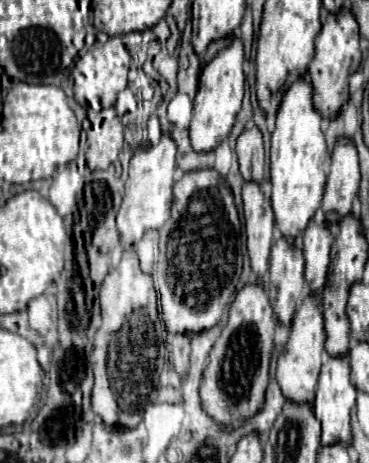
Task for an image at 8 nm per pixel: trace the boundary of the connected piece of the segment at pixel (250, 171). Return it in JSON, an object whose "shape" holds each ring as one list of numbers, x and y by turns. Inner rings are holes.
{"shape":[[250,125,238,137,236,155,238,155,242,179,262,185,264,183,264,147,262,147,262,135,254,125]]}

